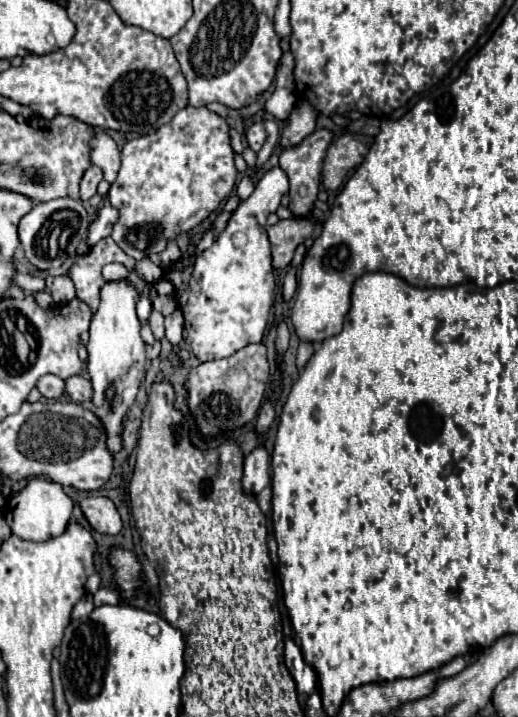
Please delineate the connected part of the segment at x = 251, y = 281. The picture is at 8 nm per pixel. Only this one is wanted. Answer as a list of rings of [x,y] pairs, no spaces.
[[[279,166],[265,172],[253,194],[233,212],[223,234],[195,260],[189,288],[177,298],[177,304],[185,316],[191,352],[199,362],[227,358],[247,344],[263,340],[275,296],[275,274],[265,220],[279,208],[279,202],[287,192],[289,176]]]

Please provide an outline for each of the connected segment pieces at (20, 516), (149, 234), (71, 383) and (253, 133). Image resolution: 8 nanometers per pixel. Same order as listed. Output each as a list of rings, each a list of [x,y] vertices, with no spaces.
[[[33,478],[21,492],[15,496],[15,504],[7,504],[5,518],[11,526],[11,532],[29,542],[47,542],[49,538],[61,536],[71,520],[73,502],[63,492],[63,486],[45,478]]]
[[[187,106],[153,134],[129,140],[121,150],[121,170],[109,192],[111,206],[119,210],[118,221],[111,233],[115,244],[131,258],[141,260],[151,254],[163,252],[167,248],[167,242],[175,240],[179,234],[191,232],[205,218],[209,218],[211,212],[215,212],[221,202],[227,200],[233,192],[237,182],[237,168],[233,164],[233,158],[235,152],[231,148],[231,126],[223,116],[209,112],[207,108]]]
[[[71,376],[65,380],[65,392],[71,396],[73,402],[85,402],[85,400],[91,400],[91,384],[89,380],[85,380],[83,376]]]
[[[255,122],[249,130],[247,130],[247,142],[249,148],[259,152],[261,146],[267,142],[267,132],[265,132],[265,124],[263,122]]]

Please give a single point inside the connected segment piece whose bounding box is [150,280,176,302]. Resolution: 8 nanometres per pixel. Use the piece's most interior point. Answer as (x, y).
(165, 287)

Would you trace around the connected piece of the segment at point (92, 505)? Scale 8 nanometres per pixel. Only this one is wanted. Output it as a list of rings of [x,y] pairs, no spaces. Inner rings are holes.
[[[89,496],[79,502],[87,522],[99,534],[117,534],[121,530],[121,518],[115,504],[103,496]]]

